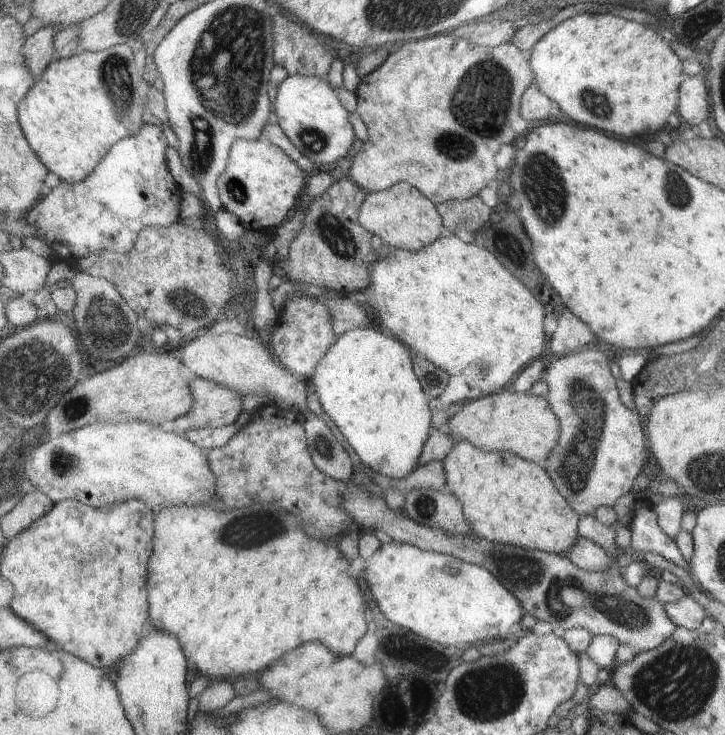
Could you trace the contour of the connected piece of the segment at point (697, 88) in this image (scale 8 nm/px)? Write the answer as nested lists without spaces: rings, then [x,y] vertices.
[[[702,75],[687,76],[678,86],[676,112],[693,127],[709,116],[708,88]]]

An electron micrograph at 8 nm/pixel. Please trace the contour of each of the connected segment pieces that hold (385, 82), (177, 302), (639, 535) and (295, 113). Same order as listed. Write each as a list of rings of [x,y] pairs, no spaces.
[[[451,36],[407,42],[399,52],[393,52],[379,70],[365,75],[357,89],[356,112],[369,128],[371,144],[365,144],[351,162],[349,178],[368,193],[407,181],[437,205],[479,196],[499,172],[495,152],[501,144],[511,144],[515,138],[511,122],[519,116],[519,96],[532,80],[528,62],[510,42],[482,47]]]
[[[204,222],[204,227],[196,232],[183,224],[175,223],[168,227],[149,227],[141,233],[136,248],[129,254],[107,252],[90,254],[84,257],[77,270],[92,277],[108,280],[139,315],[158,324],[166,324],[179,329],[190,337],[202,330],[208,330],[219,318],[226,315],[223,308],[231,303],[235,292],[234,274],[224,265],[224,242],[219,237],[214,224]]]
[[[645,504],[636,510],[628,529],[631,533],[630,546],[635,553],[655,553],[689,572],[688,564],[675,546],[674,540],[661,532],[650,506]]]
[[[297,75],[279,85],[273,111],[291,142],[319,168],[326,169],[336,167],[337,161],[350,154],[357,136],[349,120],[351,111],[344,104],[338,90],[325,79]]]

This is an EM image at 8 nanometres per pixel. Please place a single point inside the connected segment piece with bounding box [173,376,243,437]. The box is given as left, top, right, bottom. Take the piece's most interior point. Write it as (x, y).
(214, 406)

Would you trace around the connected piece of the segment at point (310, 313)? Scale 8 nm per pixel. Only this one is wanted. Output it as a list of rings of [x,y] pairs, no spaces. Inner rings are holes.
[[[310,293],[305,297],[289,298],[280,312],[276,329],[269,338],[268,345],[276,360],[285,369],[309,381],[325,353],[336,341],[331,317],[329,307],[321,299],[317,299],[315,294],[313,297]]]

